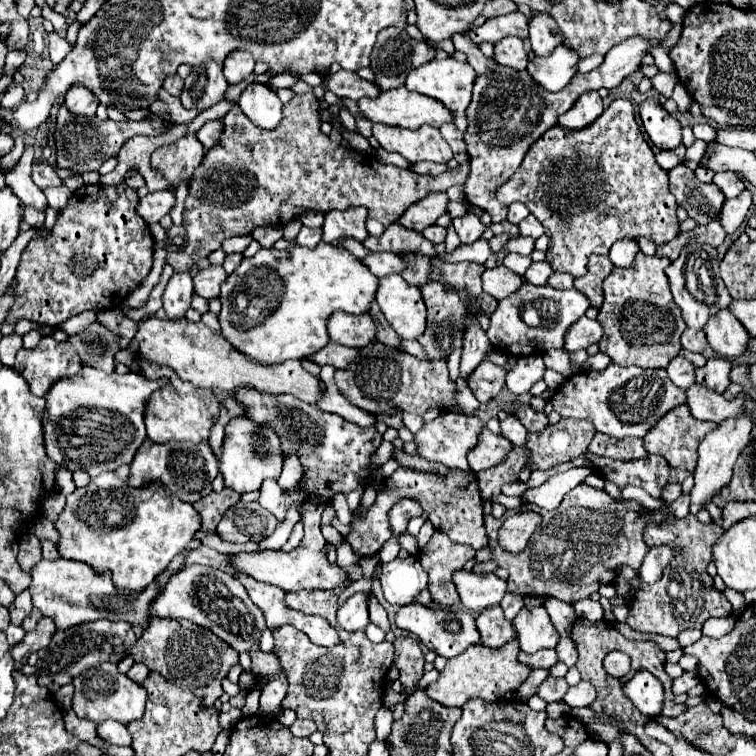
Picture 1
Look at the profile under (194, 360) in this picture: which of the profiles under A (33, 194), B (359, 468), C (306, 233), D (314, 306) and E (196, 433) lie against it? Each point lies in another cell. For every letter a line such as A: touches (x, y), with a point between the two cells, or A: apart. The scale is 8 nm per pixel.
A: apart
B: touches (276, 394)
C: apart
D: touches (253, 359)
E: touches (175, 373)

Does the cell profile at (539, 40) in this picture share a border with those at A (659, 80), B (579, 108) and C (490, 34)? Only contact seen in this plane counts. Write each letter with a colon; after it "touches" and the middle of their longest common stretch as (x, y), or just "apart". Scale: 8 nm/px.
A: apart
B: apart
C: touches (528, 28)

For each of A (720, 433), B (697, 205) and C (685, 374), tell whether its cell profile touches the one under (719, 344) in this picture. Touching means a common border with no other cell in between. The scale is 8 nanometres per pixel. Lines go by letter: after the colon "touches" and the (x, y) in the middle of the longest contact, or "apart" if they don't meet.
A: apart
B: apart
C: apart

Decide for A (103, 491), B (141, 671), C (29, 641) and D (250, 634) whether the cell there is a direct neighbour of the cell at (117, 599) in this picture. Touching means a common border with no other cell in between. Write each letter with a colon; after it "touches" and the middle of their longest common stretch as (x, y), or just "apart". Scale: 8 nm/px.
A: touches (108, 575)
B: apart
C: touches (52, 622)
D: touches (151, 603)

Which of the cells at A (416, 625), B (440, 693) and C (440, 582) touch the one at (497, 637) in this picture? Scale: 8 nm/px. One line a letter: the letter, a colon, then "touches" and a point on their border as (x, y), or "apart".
A: touches (478, 631)
B: touches (497, 647)
C: apart

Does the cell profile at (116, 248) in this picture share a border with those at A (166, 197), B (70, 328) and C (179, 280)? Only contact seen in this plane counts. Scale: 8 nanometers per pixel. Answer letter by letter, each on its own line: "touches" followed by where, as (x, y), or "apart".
A: touches (139, 214)
B: touches (78, 314)
C: apart

